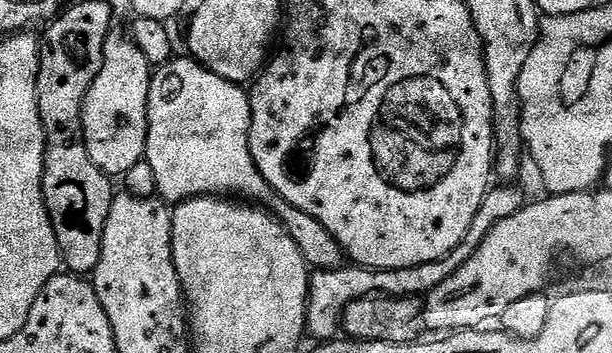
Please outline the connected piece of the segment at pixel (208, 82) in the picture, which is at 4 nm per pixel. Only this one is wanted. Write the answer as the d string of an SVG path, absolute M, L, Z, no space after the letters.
M177 56L159 66L153 72L150 83L146 166L148 165L153 179L156 180L155 192L168 203L189 201L191 197L251 199L257 206L280 218L290 239L298 243L298 251L302 251L304 260L313 270L341 268L345 264L346 254L343 247L334 239L334 235L330 235L330 231L326 231L326 227L322 227L318 219L286 204L279 193L268 186L266 179L258 171L248 142L252 122L252 102L249 94L239 84L220 78L191 56L183 56Z

